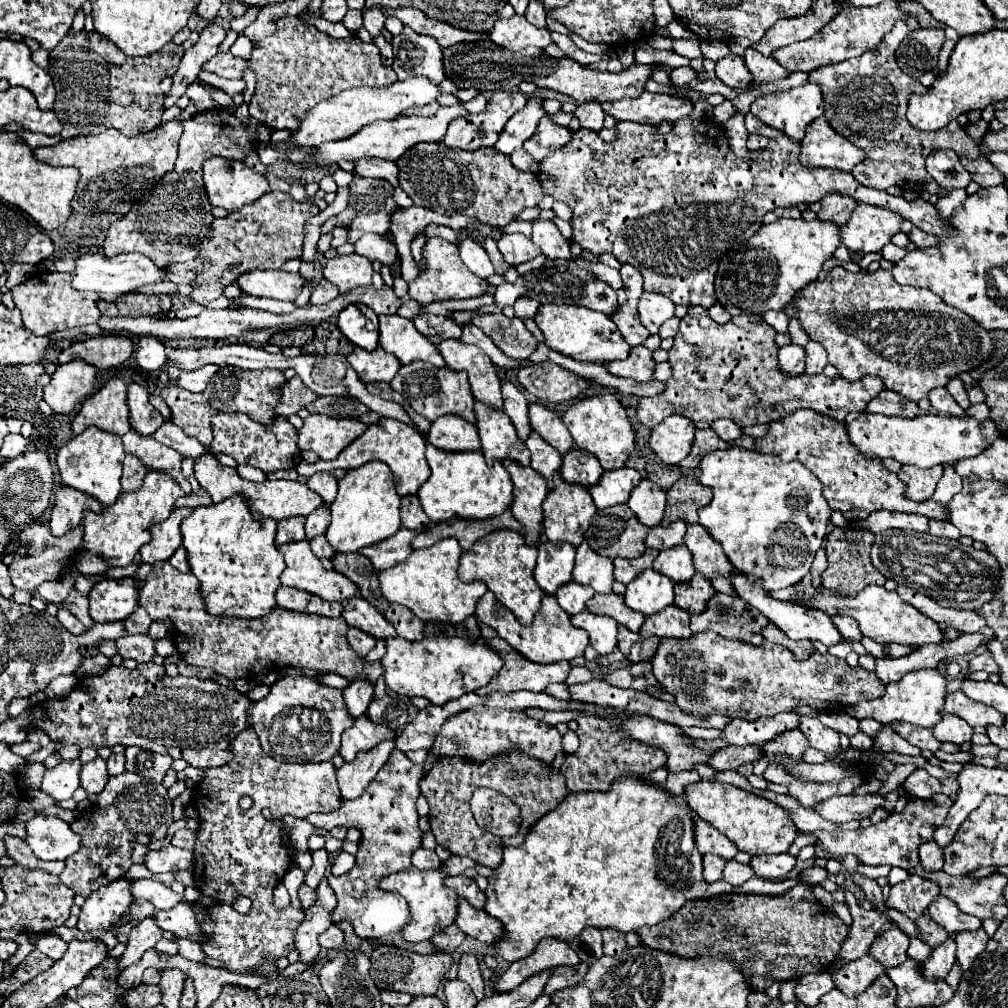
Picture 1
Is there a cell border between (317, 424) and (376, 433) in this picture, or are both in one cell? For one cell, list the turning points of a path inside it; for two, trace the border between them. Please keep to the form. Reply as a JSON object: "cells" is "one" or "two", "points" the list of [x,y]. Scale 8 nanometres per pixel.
{"cells":"two","points":[[320,460],[333,461],[336,457],[339,457],[339,454],[348,445],[352,444],[352,441],[362,436],[367,426]]}

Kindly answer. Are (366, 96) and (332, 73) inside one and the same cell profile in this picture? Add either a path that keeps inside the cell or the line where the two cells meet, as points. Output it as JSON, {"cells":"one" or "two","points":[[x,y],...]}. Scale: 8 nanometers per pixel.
{"cells":"two","points":[[302,119],[305,118],[305,114],[313,106],[319,105],[324,99],[340,94],[346,89],[362,85],[381,87],[391,85],[397,80]]}

